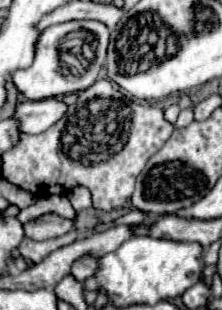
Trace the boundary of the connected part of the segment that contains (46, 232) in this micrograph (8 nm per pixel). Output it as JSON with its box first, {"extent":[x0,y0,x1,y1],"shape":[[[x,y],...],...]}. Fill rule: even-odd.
{"extent":[23,214,75,240],"shape":[[[45,214],[37,220],[31,220],[27,224],[23,224],[25,236],[33,238],[33,240],[49,240],[49,238],[57,238],[63,236],[67,232],[71,232],[75,226],[73,220],[65,220],[57,214]]]}

